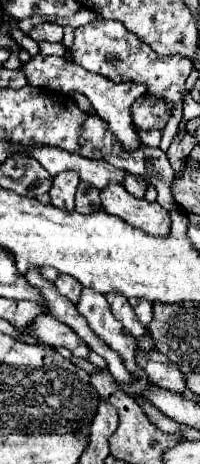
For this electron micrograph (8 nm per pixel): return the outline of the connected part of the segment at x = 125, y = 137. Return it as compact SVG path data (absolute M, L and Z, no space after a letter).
M32 56L26 64L20 64L20 70L24 72L28 84L36 86L36 88L46 88L46 90L54 90L54 92L62 92L62 94L70 94L70 92L80 92L84 94L90 104L94 106L96 114L108 124L110 132L116 136L116 140L120 142L120 146L126 150L126 152L134 152L138 148L142 148L144 144L140 142L136 130L134 130L134 122L130 118L130 106L136 98L140 98L146 88L140 86L140 84L114 84L112 80L100 76L100 74L94 74L94 72L88 72L84 68L80 68L78 64L74 62L68 62L64 56Z

